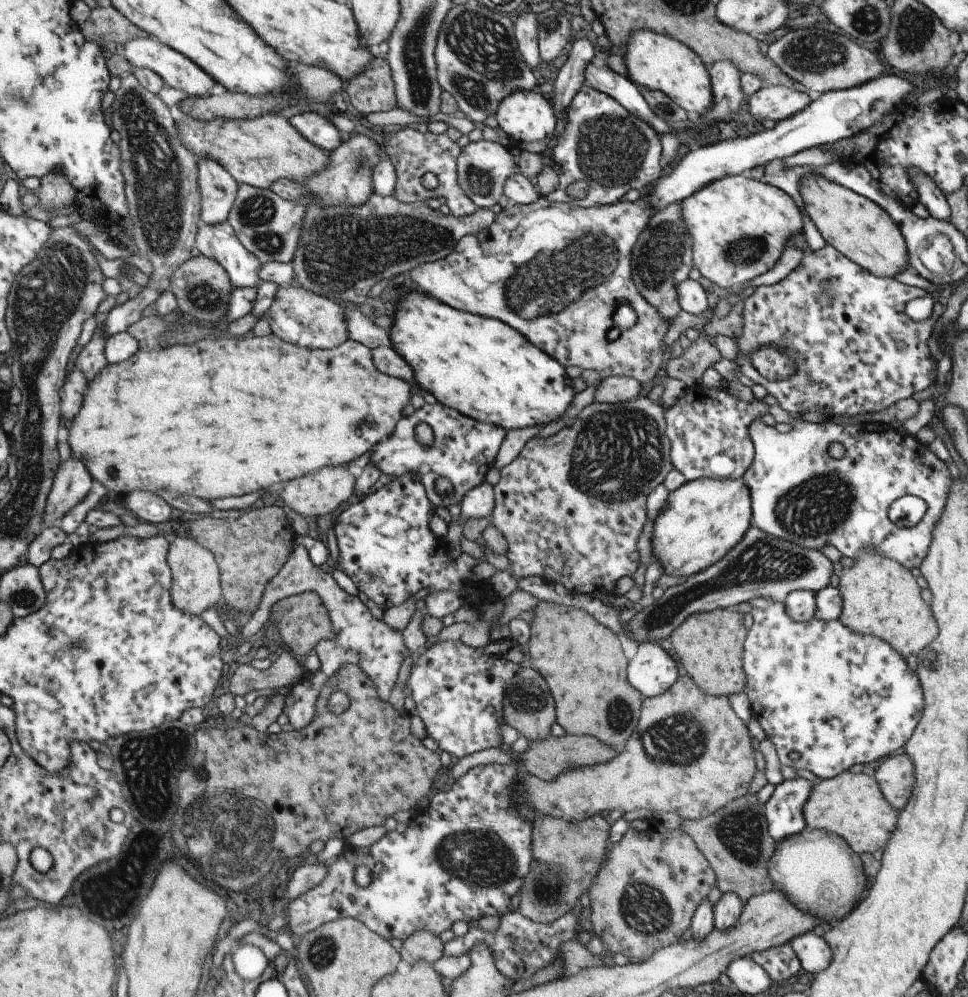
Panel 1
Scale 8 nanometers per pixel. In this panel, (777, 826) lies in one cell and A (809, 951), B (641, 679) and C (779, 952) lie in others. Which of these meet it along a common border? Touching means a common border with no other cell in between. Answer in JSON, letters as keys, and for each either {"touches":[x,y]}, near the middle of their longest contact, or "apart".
{"A":"apart","B":"apart","C":"apart"}

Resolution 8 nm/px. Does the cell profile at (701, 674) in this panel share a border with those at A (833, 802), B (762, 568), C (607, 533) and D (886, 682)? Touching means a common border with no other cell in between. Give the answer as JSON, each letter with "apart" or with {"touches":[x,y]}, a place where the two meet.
{"A":"apart","B":{"touches":[694,613]},"C":"apart","D":{"touches":[741,660]}}

